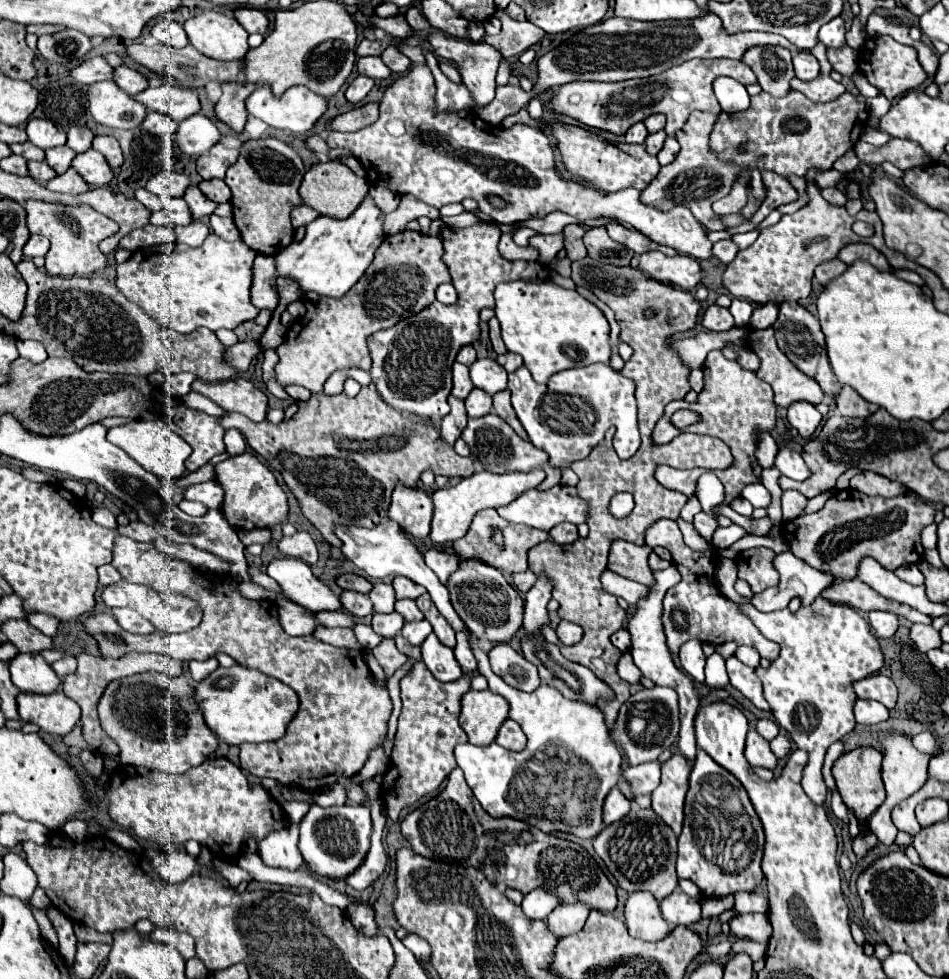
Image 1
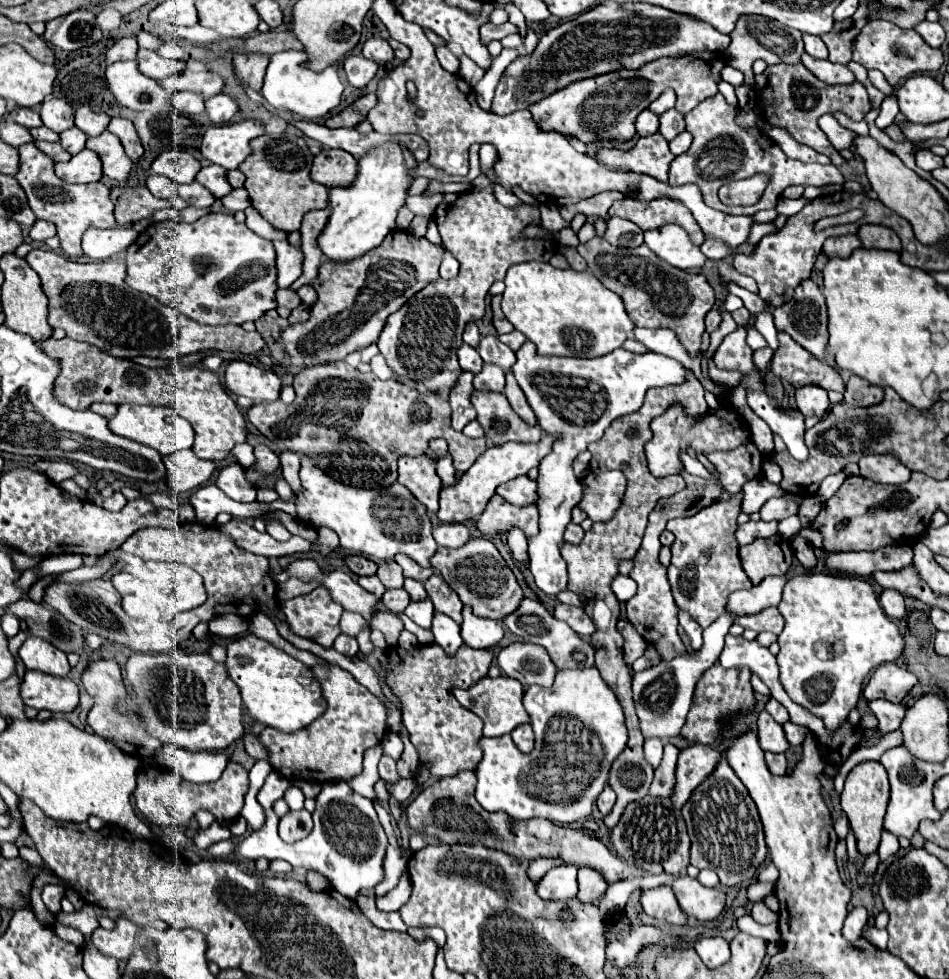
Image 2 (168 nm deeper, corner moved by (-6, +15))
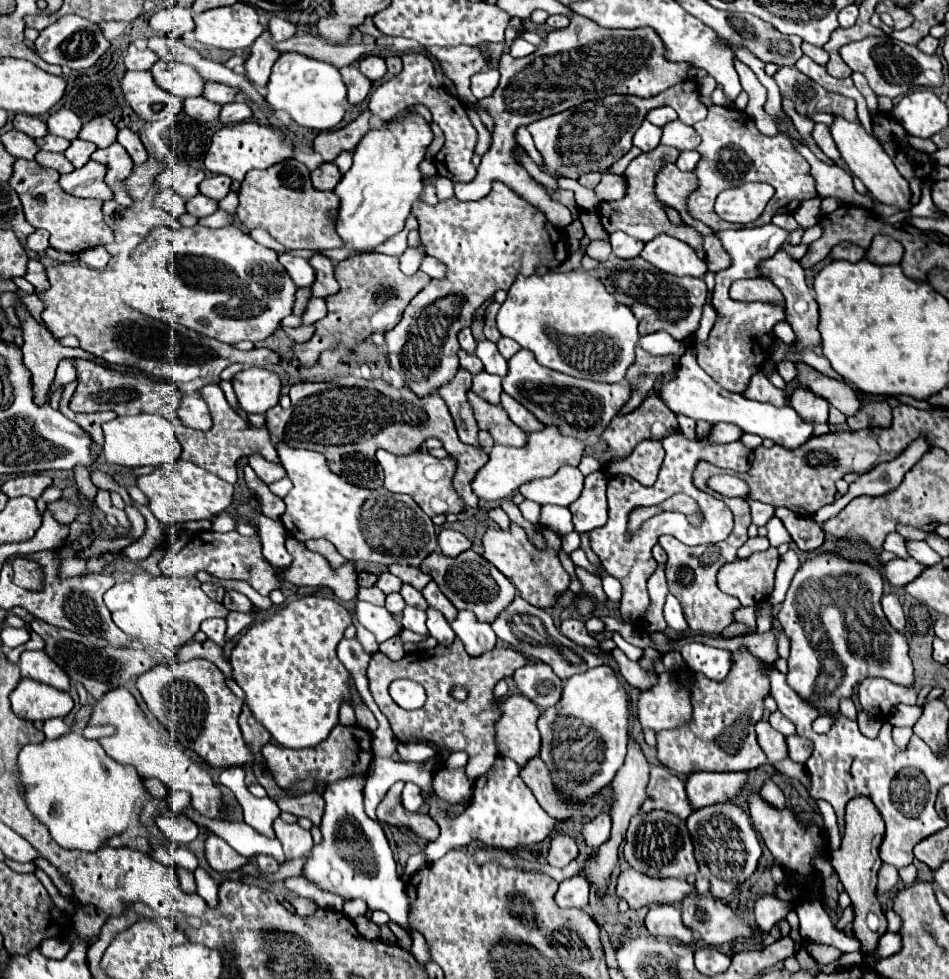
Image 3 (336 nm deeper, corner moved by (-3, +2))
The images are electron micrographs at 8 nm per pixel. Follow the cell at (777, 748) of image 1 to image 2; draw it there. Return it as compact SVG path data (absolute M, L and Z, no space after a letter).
M792 721L784 723L784 731L786 731L788 743L790 743L792 747L802 745L802 743L804 743L804 739L806 739L806 735L808 735L808 729L806 729L806 727L800 727L800 725L792 723Z

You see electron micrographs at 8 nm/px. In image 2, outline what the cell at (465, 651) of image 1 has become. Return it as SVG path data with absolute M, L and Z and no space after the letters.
M468 605L462 609L462 617L464 617L464 621L462 621L462 639L472 649L496 647L498 641L504 635L504 629L502 629L500 621L476 617Z

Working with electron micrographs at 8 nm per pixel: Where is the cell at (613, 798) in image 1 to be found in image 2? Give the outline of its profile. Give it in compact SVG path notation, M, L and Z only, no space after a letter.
M604 789L604 793L600 793L600 797L598 797L598 809L600 809L600 813L602 815L608 815L610 811L612 811L612 807L614 807L614 801L616 801L616 793L612 793L612 789Z

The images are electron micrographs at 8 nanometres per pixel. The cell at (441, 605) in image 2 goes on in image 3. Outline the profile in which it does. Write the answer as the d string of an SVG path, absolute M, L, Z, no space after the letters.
M429 582L425 588L423 588L423 596L427 600L427 604L435 610L439 610L447 622L453 622L457 618L457 608L443 596L443 592L439 590L439 586L435 582Z

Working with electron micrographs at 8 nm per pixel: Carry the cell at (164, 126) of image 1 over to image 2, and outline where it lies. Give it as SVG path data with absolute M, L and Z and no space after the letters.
M178 91L174 93L174 107L180 111L180 113L186 113L186 115L198 115L198 113L204 113L204 97L200 93L192 93L192 91Z

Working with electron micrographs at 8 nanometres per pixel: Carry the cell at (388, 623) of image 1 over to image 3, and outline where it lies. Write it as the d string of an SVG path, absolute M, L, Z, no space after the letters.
M389 594L387 600L385 600L385 608L387 608L393 616L401 614L401 610L405 608L405 600L403 600L403 596L401 596L401 594Z

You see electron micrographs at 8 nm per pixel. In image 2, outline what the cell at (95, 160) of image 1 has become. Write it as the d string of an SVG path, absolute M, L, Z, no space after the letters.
M104 131L98 137L90 137L86 147L100 155L106 177L110 177L118 183L128 181L130 171L132 171L132 159L124 153L124 147L116 135L112 135L110 131Z

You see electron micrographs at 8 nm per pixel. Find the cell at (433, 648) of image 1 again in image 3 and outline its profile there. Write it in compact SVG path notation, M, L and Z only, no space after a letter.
M429 608L427 610L427 628L429 634L441 644L441 646L451 646L451 642L455 640L455 632L451 630L449 622L443 618L441 612Z

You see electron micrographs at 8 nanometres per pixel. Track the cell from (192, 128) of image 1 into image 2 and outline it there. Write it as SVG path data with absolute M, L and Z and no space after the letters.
M220 93L216 97L206 99L206 113L212 119L212 123L222 125L222 123L228 123L228 121L232 121L236 117L238 103L232 97Z

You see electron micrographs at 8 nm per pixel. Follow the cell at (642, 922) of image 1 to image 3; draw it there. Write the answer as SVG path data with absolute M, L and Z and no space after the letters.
M657 904L651 906L645 918L645 926L649 934L663 936L663 938L675 938L679 942L691 942L693 934L687 926L681 922L681 912L673 904Z

